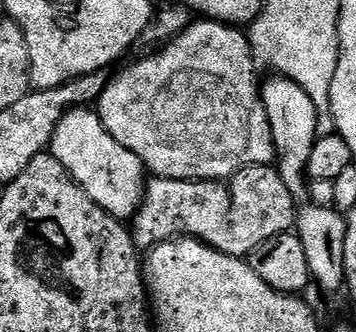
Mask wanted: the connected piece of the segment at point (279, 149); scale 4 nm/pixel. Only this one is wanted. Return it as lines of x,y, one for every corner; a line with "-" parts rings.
270,76
267,82
263,81
260,86
262,103
266,109
266,119
272,128
272,144
274,145
274,157
278,174
288,184
288,192
296,196
302,196
308,183
306,165
308,156
312,156
314,143
320,137
318,130
318,118
320,112
304,88
292,80
281,76

